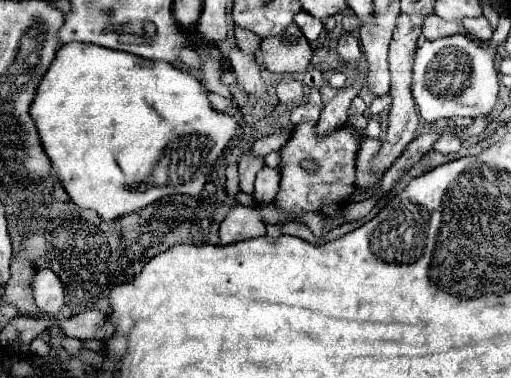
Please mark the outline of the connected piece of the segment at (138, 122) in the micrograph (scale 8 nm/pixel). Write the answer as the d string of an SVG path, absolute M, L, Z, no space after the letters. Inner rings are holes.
M88 43L64 45L58 49L52 69L44 75L36 101L32 103L32 119L36 121L44 151L48 153L70 199L82 209L96 211L104 221L134 213L166 195L196 197L204 189L216 159L240 129L232 115L220 113L210 105L200 79L190 73L164 61L148 61L138 55ZM172 145L178 147L178 151L184 151L184 165L178 165L182 167L182 173L176 185L162 185L158 191L150 173L160 161L164 149Z

